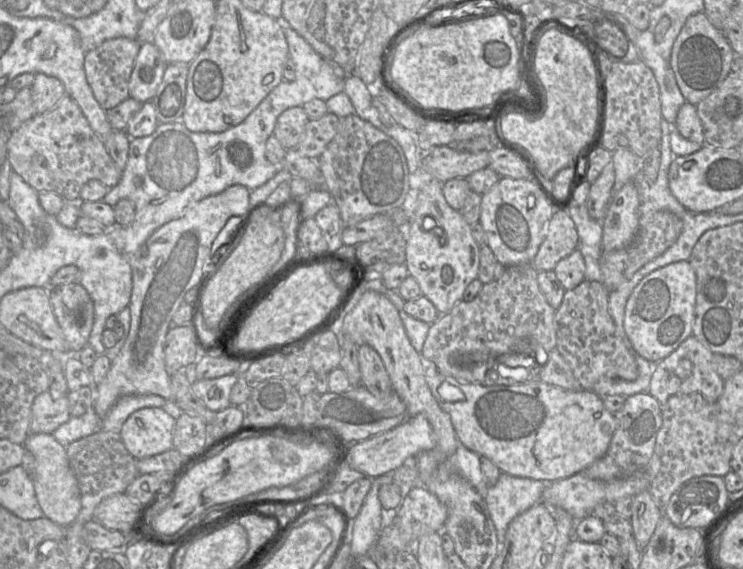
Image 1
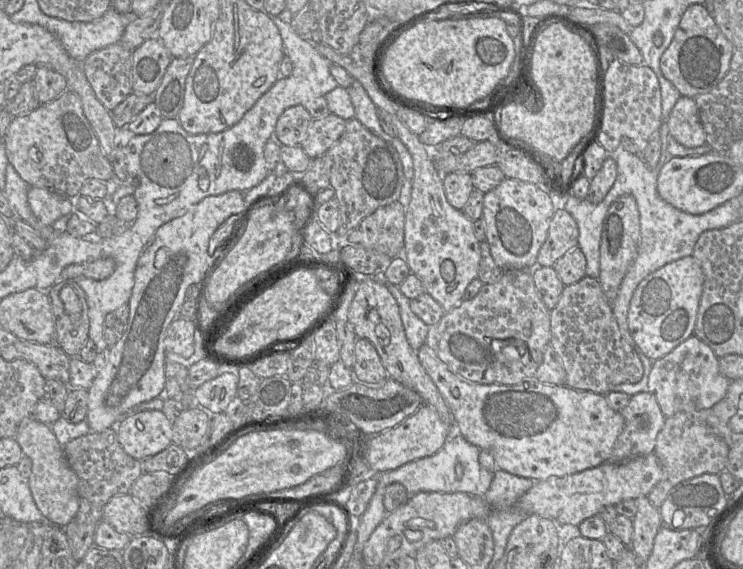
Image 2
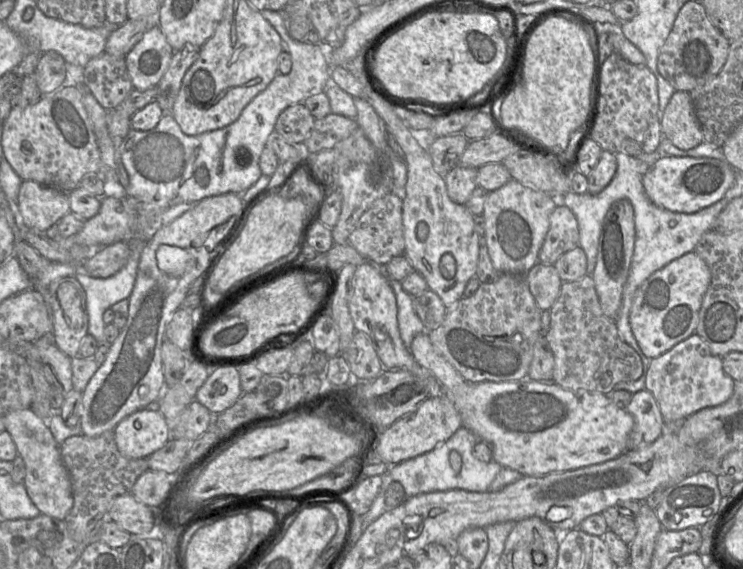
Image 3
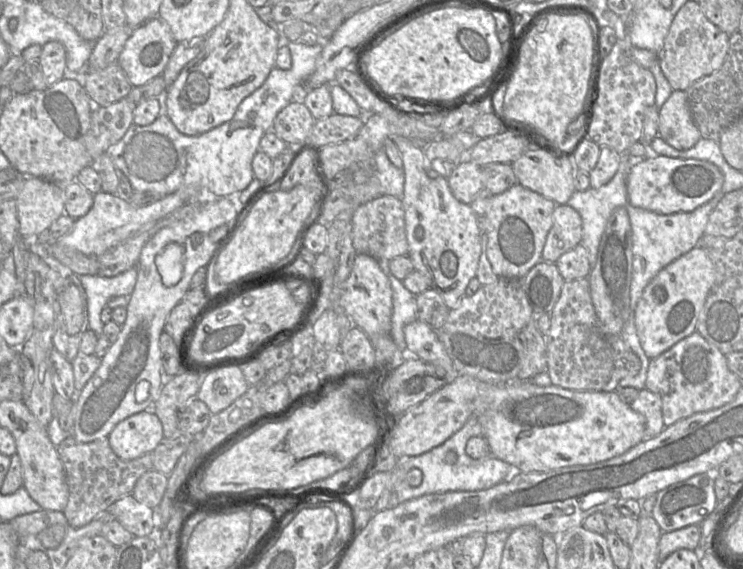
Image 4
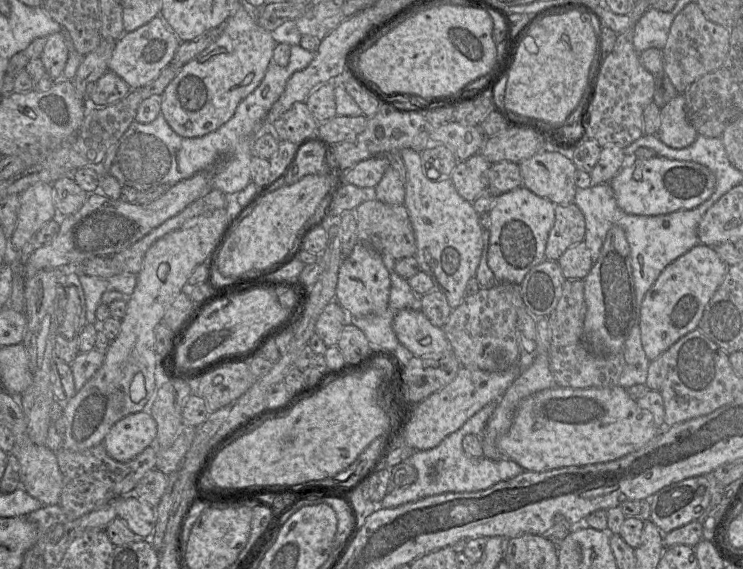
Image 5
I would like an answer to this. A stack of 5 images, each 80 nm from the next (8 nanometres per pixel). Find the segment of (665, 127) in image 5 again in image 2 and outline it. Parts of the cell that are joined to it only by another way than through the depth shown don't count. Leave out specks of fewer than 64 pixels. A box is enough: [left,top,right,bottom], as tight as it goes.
[666,96,706,148]

